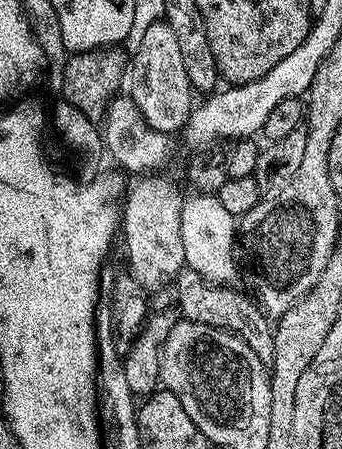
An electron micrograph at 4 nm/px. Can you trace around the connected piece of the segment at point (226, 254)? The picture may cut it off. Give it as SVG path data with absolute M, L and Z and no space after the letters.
M188 193L181 208L181 244L185 248L185 266L188 270L195 270L210 282L220 284L238 283L239 266L235 263L237 254L237 220L224 208L221 200L214 194Z

